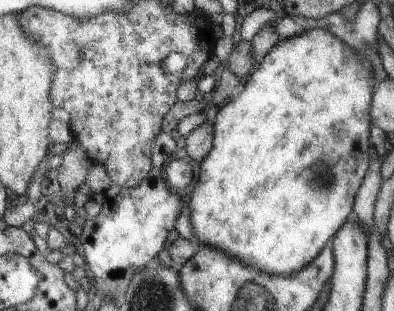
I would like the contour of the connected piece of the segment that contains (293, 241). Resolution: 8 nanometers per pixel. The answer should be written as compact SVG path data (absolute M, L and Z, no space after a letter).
M310 29L305 30L297 35L289 36L288 38L279 40L266 54L260 59L260 62L257 62L256 66L252 68L252 71L247 76L243 84L243 89L237 94L232 94L231 97L226 101L226 103L221 106L217 113L213 115L213 139L211 151L199 162L199 172L196 182L193 184L193 189L189 194L188 206L191 210L190 213L190 222L191 227L194 233L194 236L197 238L198 244L202 243L203 245L210 245L214 249L222 249L227 255L230 255L233 259L241 260L247 267L256 267L269 275L280 275L288 276L292 273L298 272L305 267L305 264L311 262L316 255L326 246L328 239L331 239L336 231L342 227L342 224L346 222L346 216L352 210L352 205L354 202L354 195L361 185L363 176L366 172L366 164L368 164L368 122L371 122L371 118L368 118L368 106L371 106L370 96L372 96L372 72L368 68L368 62L362 60L360 55L357 53L357 50L352 50L351 46L346 44L344 41L341 41L336 35L325 31L324 29Z

